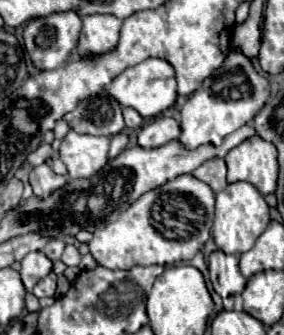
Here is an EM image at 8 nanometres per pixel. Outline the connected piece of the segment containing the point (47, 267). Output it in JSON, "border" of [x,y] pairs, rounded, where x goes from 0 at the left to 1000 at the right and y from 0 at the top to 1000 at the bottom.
{"border":[[[141,749],[99,755],[77,773],[77,803],[70,803],[70,827],[77,827],[92,869],[113,869],[120,851],[141,833],[155,833],[176,809],[183,809],[183,779],[155,755],[141,755]]]}

